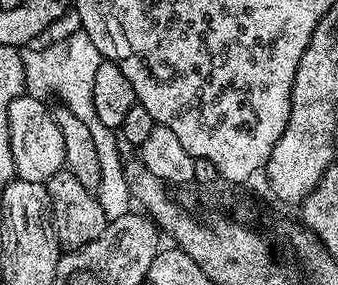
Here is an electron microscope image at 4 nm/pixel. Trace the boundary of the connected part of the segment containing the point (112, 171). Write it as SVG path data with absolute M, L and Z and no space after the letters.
M76 30L74 34L52 43L49 47L35 49L34 46L21 49L22 63L24 64L25 91L31 97L45 97L46 94L54 94L61 105L68 107L74 116L79 117L87 126L88 132L96 145L96 156L100 161L100 184L97 188L98 203L104 211L107 221L116 219L131 213L134 201L128 188L124 158L120 156L119 139L115 131L107 128L96 115L93 103L93 85L96 80L97 69L104 61L102 54L86 33Z

